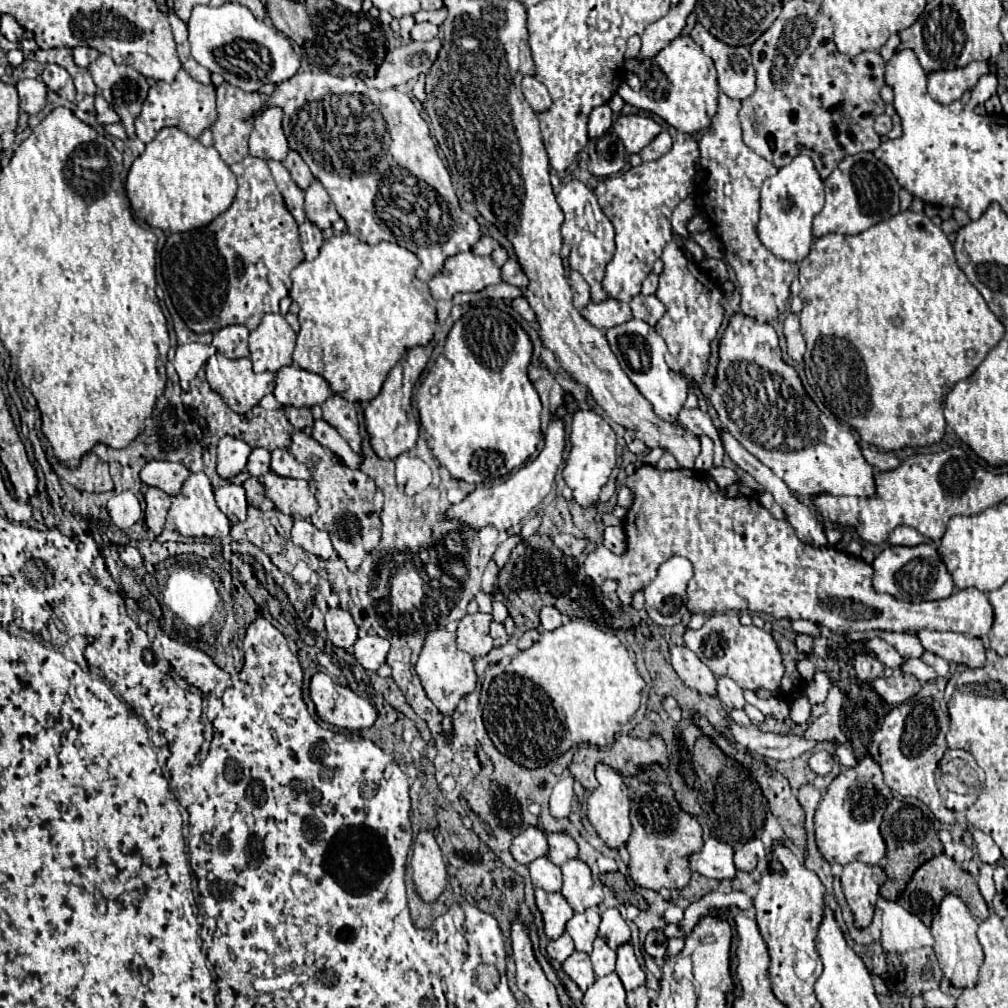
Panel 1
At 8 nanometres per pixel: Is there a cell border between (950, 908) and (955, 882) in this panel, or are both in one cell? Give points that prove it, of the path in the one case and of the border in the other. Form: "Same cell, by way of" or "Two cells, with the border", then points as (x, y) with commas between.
Two cells, with the border (930, 927), (933, 917), (937, 914), (940, 904), (947, 894), (954, 894), (954, 896), (961, 898), (970, 909), (970, 912), (979, 921)

